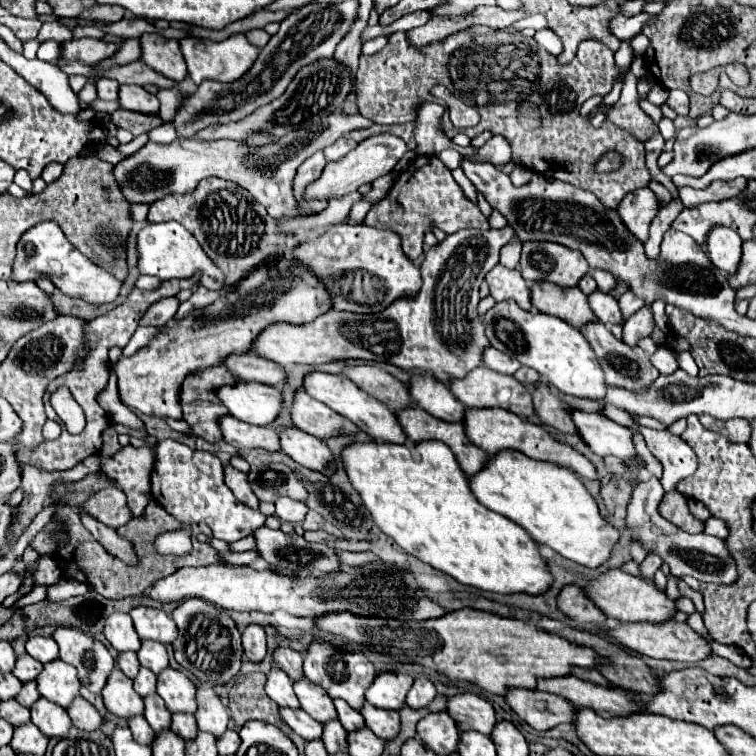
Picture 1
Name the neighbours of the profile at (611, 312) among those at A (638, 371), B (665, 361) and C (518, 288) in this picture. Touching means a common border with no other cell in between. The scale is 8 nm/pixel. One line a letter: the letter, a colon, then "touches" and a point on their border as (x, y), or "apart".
A: touches (602, 321)
B: apart
C: apart

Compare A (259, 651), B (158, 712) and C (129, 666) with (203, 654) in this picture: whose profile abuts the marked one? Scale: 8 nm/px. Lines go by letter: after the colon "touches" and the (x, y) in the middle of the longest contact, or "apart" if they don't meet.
A: touches (242, 644)
B: apart
C: apart

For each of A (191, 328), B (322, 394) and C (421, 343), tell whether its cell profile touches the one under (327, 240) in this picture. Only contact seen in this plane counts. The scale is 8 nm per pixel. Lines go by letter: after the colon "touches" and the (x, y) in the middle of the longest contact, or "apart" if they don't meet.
A: touches (315, 276)
B: apart
C: touches (387, 305)

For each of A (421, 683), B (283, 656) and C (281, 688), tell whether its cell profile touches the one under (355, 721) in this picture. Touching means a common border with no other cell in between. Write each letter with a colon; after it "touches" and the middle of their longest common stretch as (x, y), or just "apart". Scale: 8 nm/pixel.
A: apart
B: apart
C: apart

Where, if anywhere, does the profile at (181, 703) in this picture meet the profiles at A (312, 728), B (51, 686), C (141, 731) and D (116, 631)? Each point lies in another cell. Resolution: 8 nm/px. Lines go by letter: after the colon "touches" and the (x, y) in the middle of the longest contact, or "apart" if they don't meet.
A: apart
B: apart
C: apart
D: apart

